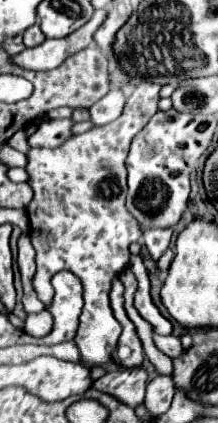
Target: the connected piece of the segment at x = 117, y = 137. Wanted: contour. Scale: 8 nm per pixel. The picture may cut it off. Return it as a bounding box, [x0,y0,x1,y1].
[27,80,161,366]

